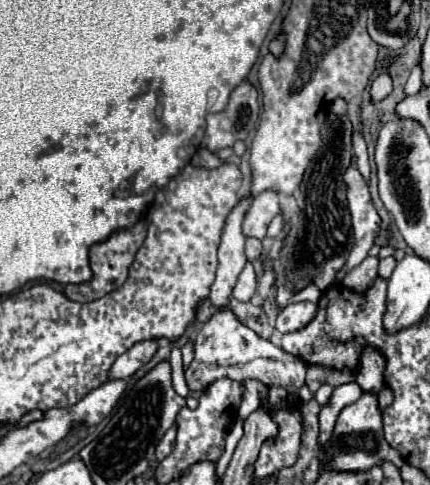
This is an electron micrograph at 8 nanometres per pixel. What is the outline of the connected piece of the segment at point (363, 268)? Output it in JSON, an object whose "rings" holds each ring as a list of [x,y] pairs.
{"rings":[[[367,256],[357,268],[353,268],[351,272],[345,274],[343,286],[349,288],[351,292],[365,294],[373,286],[373,282],[377,278],[377,264],[379,264],[379,258]]]}

